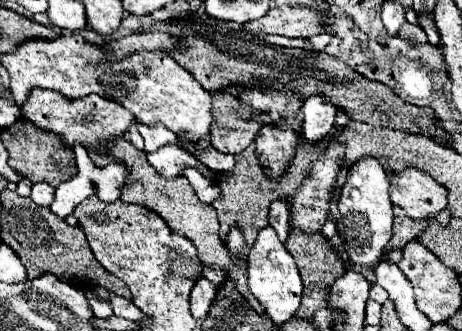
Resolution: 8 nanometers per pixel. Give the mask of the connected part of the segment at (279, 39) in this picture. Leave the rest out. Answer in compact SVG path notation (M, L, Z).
M269 35L265 36L265 40L270 44L285 47L285 48L301 48L305 50L313 50L311 46L309 46L308 39L304 38L287 38L285 36L280 35Z

